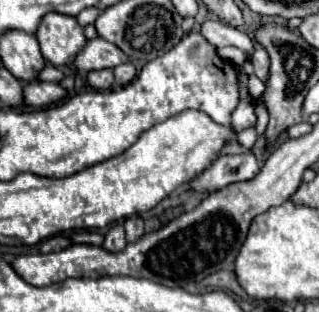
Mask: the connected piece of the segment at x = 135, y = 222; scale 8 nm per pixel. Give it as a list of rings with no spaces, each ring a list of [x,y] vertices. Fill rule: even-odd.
[[[129,217],[125,221],[125,231],[127,231],[127,243],[135,243],[139,237],[143,237],[143,219],[139,217]]]

